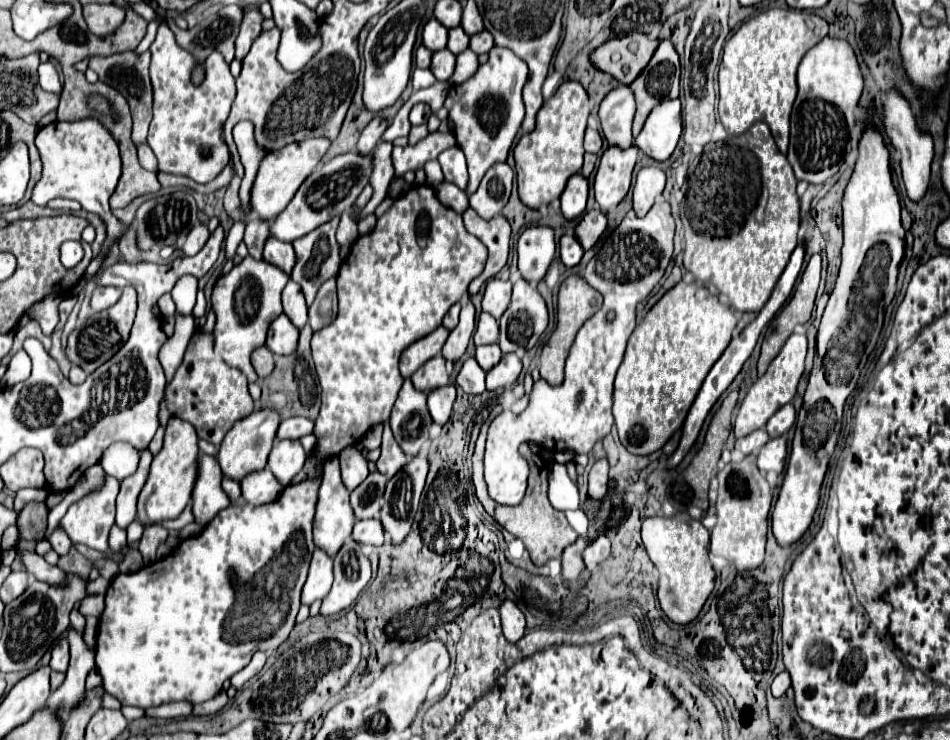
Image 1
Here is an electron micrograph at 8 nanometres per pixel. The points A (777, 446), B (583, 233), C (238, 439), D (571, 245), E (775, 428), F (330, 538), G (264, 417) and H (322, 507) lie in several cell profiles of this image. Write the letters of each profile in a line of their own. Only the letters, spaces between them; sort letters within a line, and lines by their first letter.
A
B
C G
D
E
F H

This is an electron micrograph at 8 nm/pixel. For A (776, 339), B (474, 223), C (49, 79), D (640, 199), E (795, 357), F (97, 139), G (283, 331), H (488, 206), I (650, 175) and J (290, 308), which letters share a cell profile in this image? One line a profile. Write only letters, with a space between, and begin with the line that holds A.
A
B
C
D I
E
F
G
H
J

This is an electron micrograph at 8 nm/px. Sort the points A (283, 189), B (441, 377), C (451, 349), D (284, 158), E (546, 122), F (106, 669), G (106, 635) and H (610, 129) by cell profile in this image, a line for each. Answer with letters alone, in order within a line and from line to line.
A D
B
C
E
F G
H

